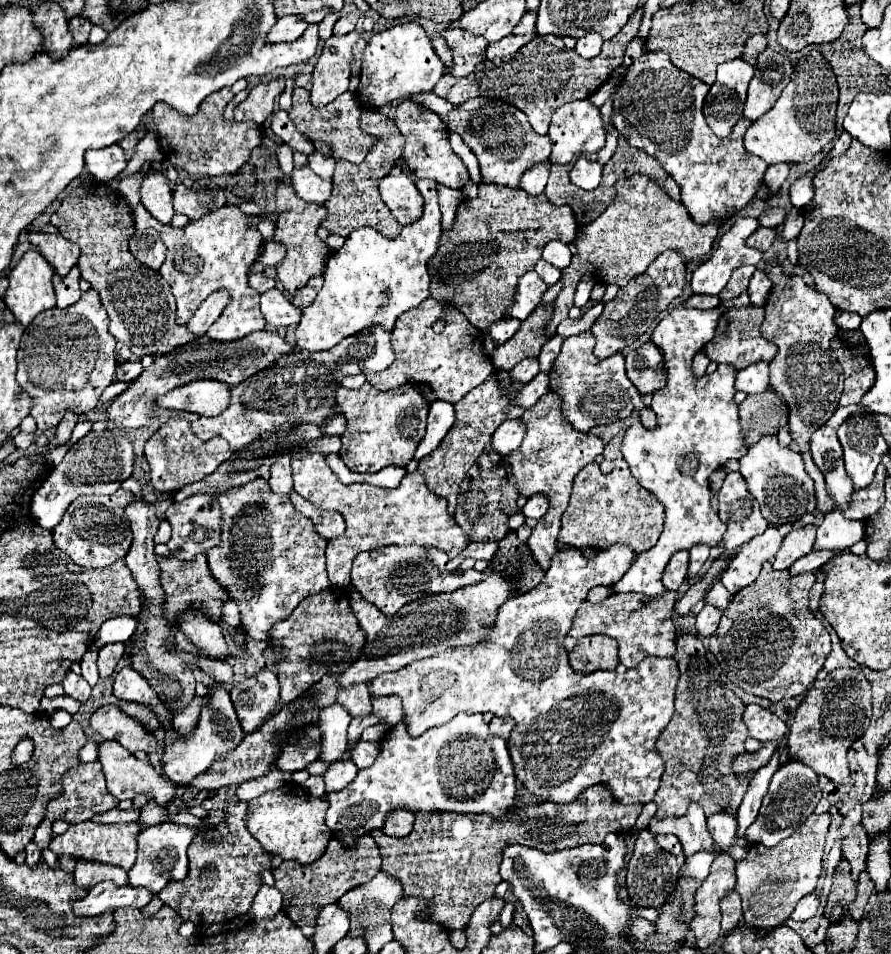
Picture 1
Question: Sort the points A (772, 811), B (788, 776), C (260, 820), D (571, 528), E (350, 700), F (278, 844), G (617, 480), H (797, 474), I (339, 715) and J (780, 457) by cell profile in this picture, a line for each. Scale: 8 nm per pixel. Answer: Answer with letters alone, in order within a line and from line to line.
A B
C F
D G
E
H J
I

